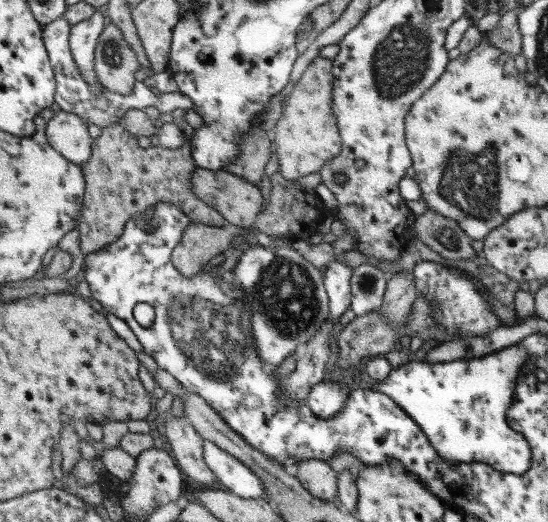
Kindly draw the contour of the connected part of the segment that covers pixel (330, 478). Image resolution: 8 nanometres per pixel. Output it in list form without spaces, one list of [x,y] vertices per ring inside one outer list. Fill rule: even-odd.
[[[309,460],[295,468],[296,477],[318,499],[335,502],[339,498],[339,474],[321,460]]]

